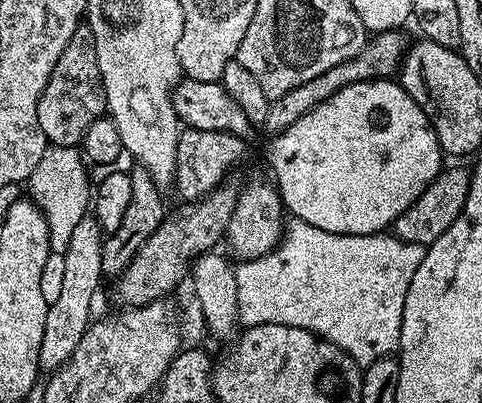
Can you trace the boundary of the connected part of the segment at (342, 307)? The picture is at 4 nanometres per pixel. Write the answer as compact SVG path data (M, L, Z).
M288 220L282 241L264 257L243 259L235 265L239 321L248 325L288 325L310 329L324 341L332 341L348 353L360 367L390 357L399 348L401 319L409 283L423 262L424 246L405 243L390 232L369 235L341 235L321 231L304 221Z

